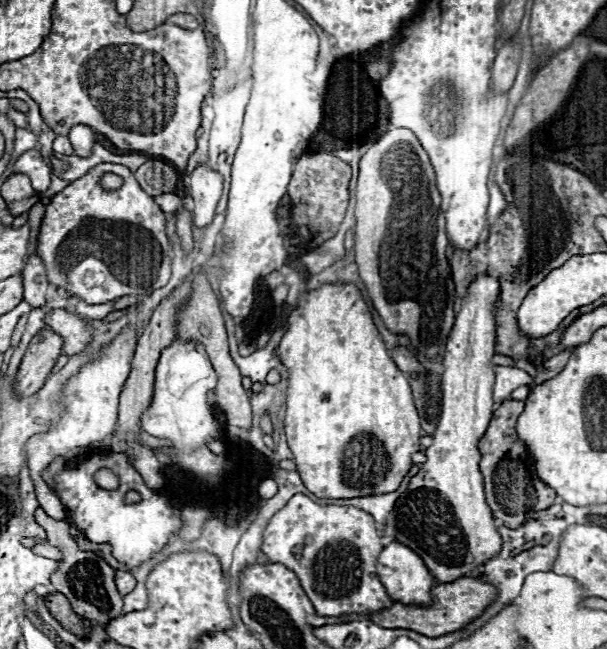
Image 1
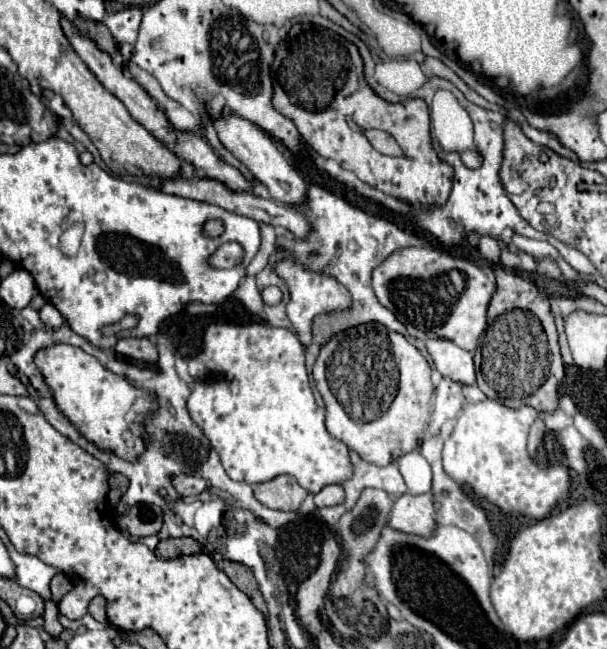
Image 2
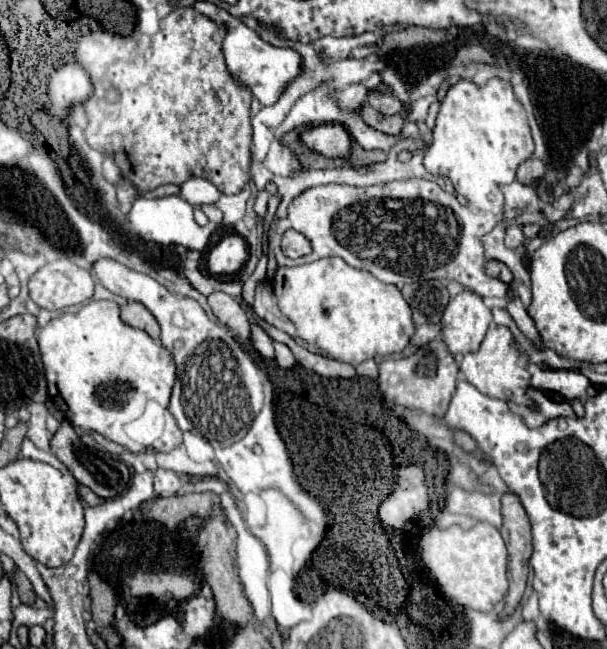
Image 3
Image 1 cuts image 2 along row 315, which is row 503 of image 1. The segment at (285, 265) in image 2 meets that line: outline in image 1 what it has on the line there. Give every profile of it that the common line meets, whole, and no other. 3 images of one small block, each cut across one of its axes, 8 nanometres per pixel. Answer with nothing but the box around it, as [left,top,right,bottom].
[262,494,392,616]

